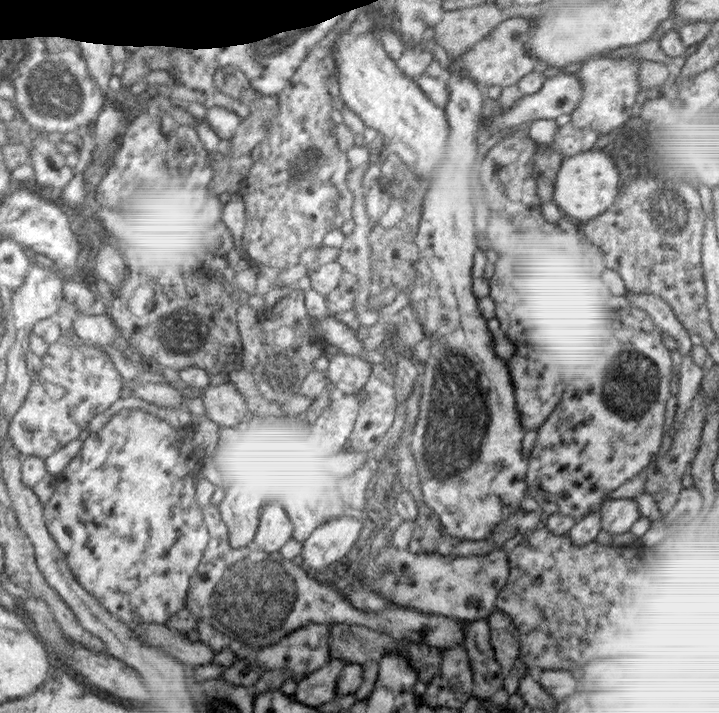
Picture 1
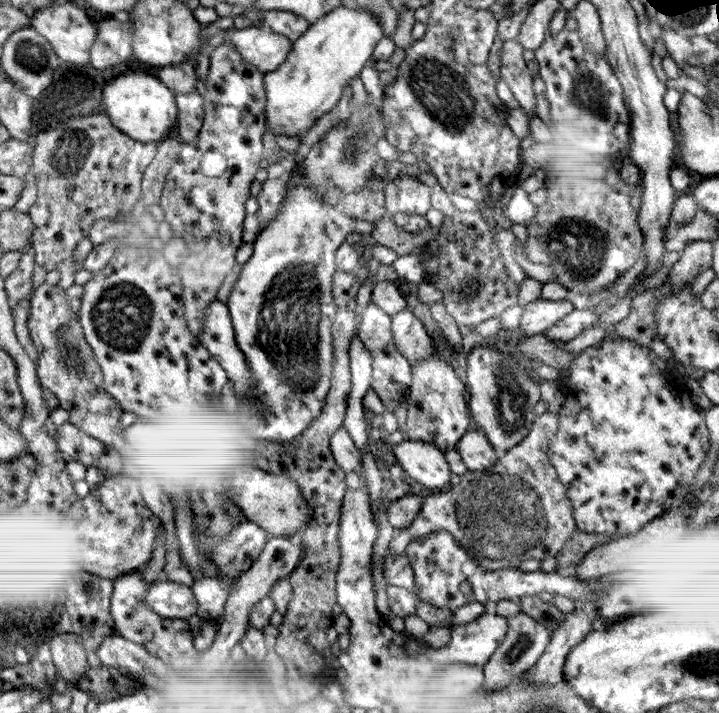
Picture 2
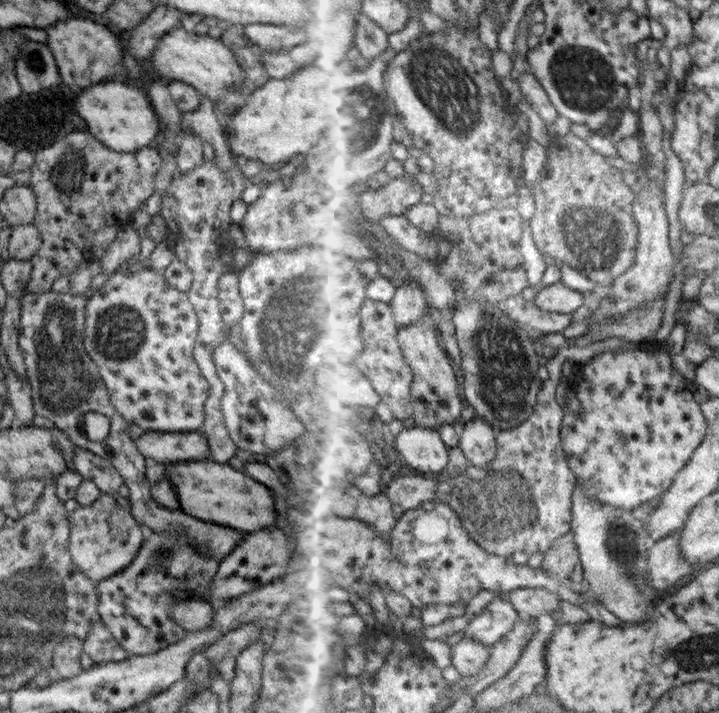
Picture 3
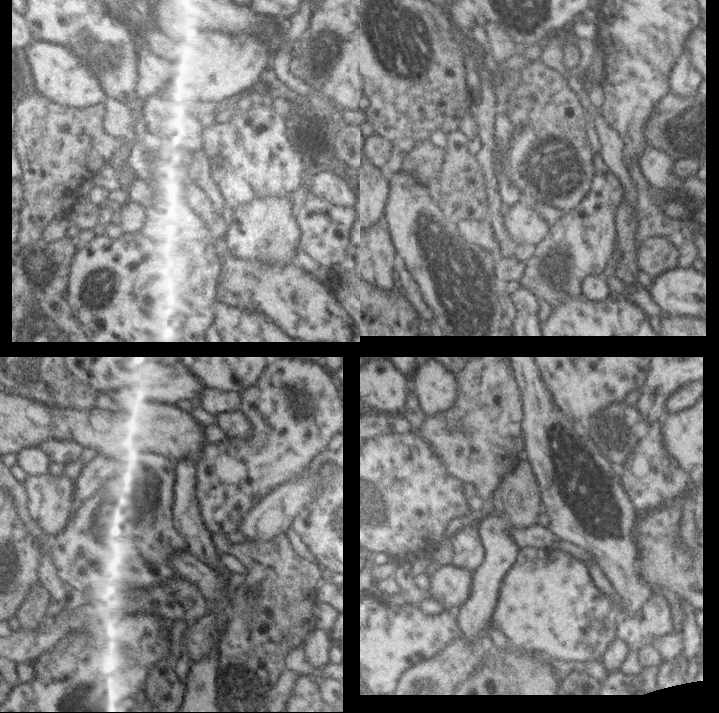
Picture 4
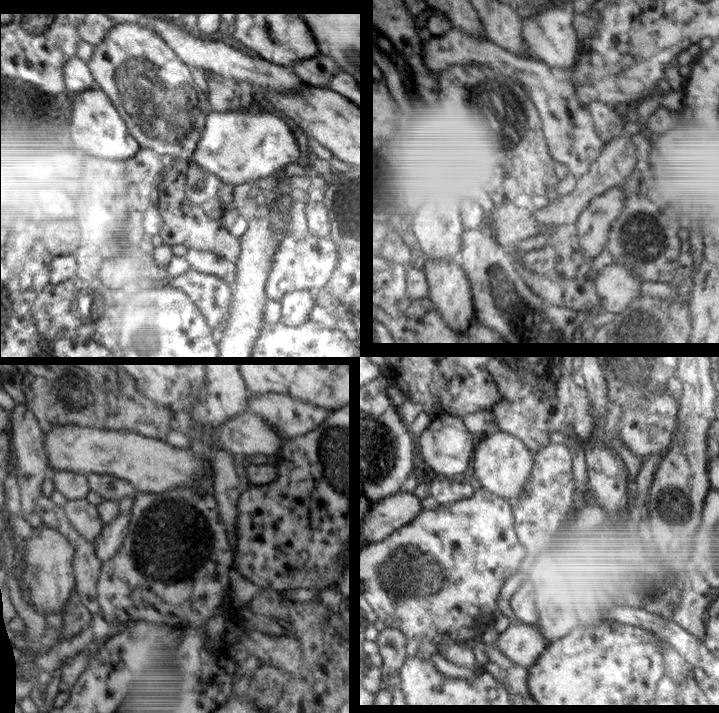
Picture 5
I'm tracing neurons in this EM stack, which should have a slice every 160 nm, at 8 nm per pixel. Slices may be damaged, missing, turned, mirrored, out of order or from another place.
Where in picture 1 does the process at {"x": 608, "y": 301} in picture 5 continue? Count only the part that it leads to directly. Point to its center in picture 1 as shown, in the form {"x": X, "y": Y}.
{"x": 222, "y": 405}

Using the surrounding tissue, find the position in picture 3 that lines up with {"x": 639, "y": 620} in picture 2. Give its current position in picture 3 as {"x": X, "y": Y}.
{"x": 639, "y": 608}

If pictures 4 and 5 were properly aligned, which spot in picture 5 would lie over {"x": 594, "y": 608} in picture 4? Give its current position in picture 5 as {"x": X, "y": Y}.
{"x": 648, "y": 681}

